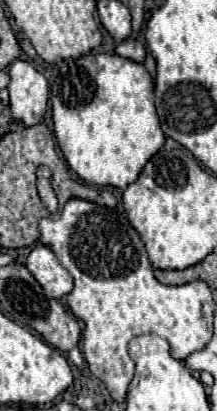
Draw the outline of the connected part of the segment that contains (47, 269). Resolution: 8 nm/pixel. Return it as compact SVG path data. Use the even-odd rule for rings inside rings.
M38 245L32 249L26 259L26 267L42 285L42 289L54 299L62 299L74 287L70 273L58 263L54 253L46 245Z

